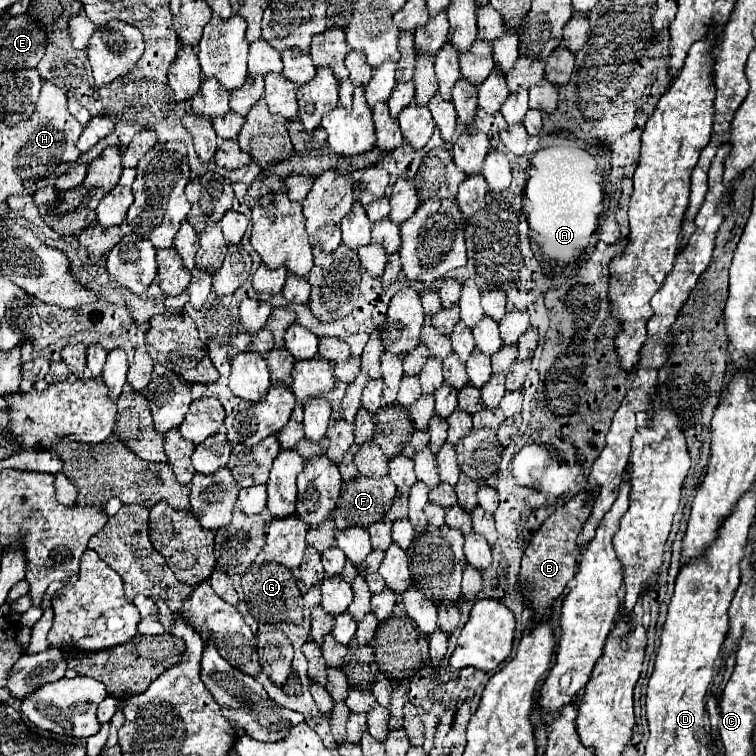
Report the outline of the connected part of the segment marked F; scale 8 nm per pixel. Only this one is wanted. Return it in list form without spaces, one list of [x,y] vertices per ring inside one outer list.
[[[357,477],[345,483],[337,507],[333,511],[337,531],[349,527],[367,529],[369,525],[379,523],[391,509],[393,499],[395,499],[395,483],[389,477],[383,477],[379,481]]]

